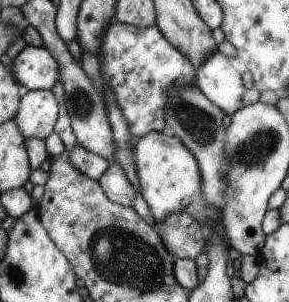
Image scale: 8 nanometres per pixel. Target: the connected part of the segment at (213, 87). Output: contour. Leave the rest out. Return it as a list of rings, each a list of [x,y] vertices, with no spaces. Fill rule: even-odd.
[[[212,49],[200,63],[195,71],[195,85],[200,89],[202,95],[208,99],[208,101],[218,107],[218,109],[226,115],[232,115],[239,109],[242,109],[242,103],[240,98],[245,91],[240,80],[240,74],[230,65],[230,59],[217,49]]]

